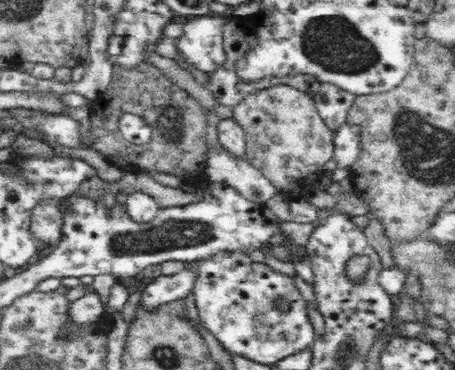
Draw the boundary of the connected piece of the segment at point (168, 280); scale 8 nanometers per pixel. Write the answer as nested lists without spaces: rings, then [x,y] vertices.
[[[186,267],[185,270],[175,275],[161,275],[147,284],[141,292],[139,307],[144,314],[155,314],[161,306],[167,306],[169,302],[184,299],[191,295],[193,271]]]

